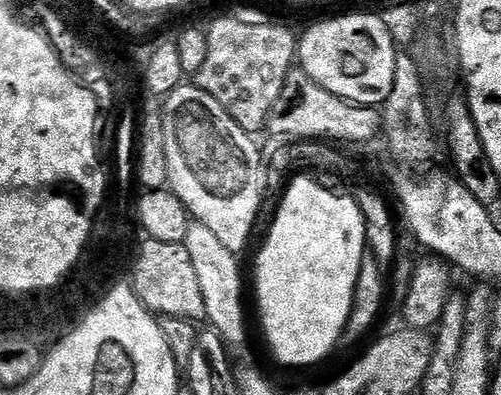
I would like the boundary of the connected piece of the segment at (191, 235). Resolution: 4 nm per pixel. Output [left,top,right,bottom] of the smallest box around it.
[185,223,247,346]

